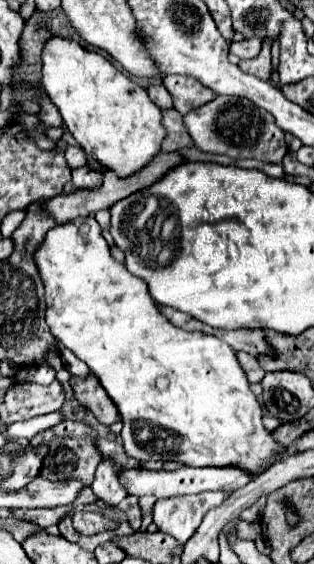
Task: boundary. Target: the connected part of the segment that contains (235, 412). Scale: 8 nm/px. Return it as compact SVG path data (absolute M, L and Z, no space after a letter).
M93 216L87 218L75 218L67 224L55 226L47 232L47 236L43 238L43 242L39 244L39 248L35 250L35 264L39 268L39 276L43 278L43 286L45 286L45 302L47 302L47 326L51 330L51 334L65 346L69 348L79 360L83 360L89 370L99 378L101 386L105 388L105 392L111 396L111 400L115 402L115 406L121 412L123 418L123 430L121 430L121 438L123 438L123 446L125 452L135 458L135 460L149 460L149 456L153 460L179 460L187 466L229 466L235 464L239 468L251 470L255 472L259 464L269 462L277 452L279 452L279 444L269 436L269 432L263 428L261 424L261 404L257 402L255 394L249 390L249 382L245 378L245 372L241 370L237 358L235 358L235 350L225 344L223 340L219 340L217 336L209 336L203 332L185 332L177 326L173 326L155 306L147 284L143 280L139 280L137 276L133 276L125 264L119 264L111 252L109 252L109 244L105 242L101 228L97 224L97 220Z

